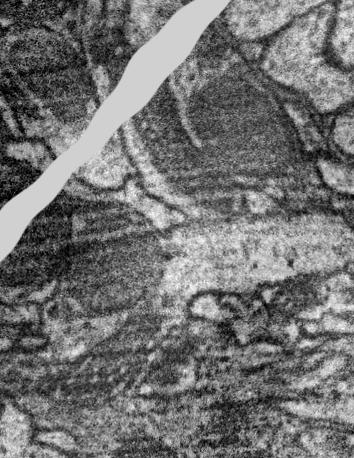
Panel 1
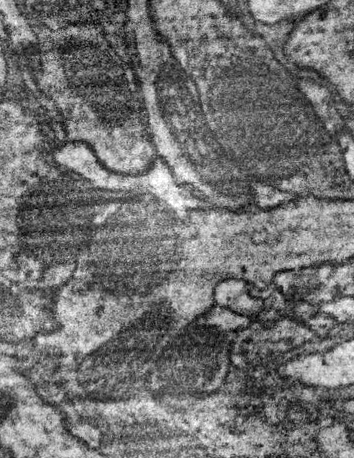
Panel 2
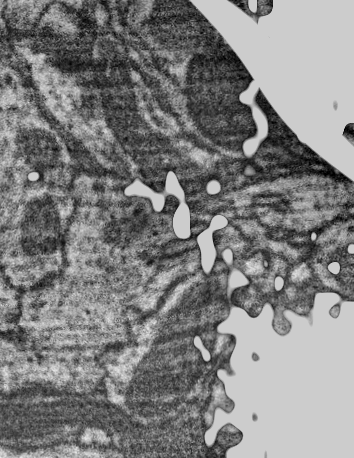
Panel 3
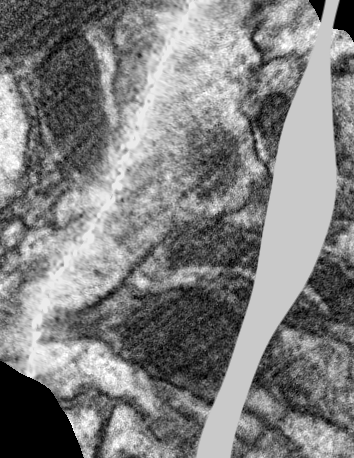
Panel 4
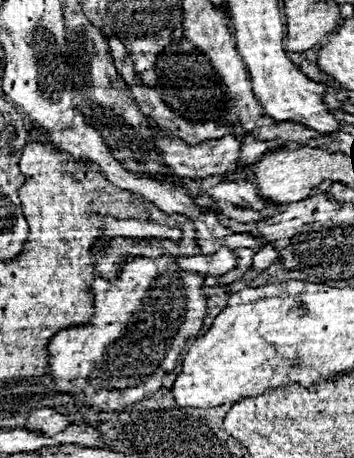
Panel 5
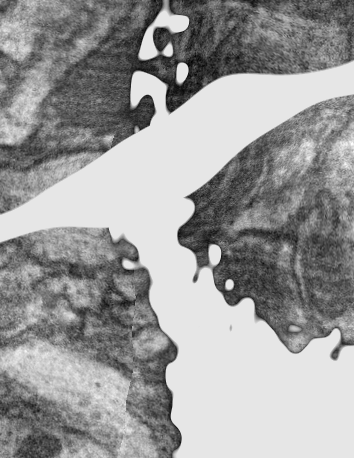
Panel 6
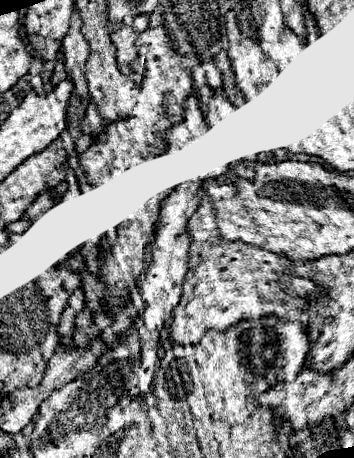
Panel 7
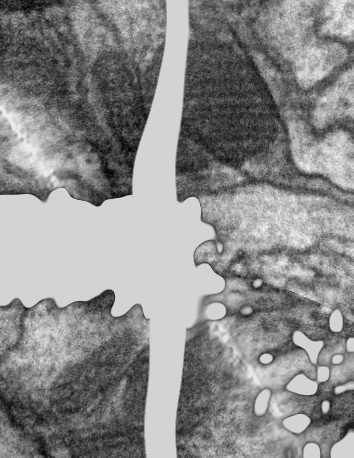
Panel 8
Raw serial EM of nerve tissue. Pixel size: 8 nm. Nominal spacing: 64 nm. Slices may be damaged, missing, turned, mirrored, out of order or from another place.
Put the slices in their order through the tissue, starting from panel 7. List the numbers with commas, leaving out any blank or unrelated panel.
7, 5, 3, 4, 6, 8, 2, 1

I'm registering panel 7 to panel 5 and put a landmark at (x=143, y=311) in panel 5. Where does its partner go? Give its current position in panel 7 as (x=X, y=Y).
(x=320, y=209)

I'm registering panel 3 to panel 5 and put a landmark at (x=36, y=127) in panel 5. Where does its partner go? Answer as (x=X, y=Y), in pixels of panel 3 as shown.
(x=82, y=149)

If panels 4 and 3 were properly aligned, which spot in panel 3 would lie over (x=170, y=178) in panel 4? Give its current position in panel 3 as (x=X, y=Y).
(x=160, y=239)

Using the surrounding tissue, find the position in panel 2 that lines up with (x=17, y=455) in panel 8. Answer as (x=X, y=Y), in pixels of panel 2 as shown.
(x=44, y=434)

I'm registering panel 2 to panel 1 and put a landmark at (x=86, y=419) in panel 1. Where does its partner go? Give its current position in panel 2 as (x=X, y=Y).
(x=104, y=407)

